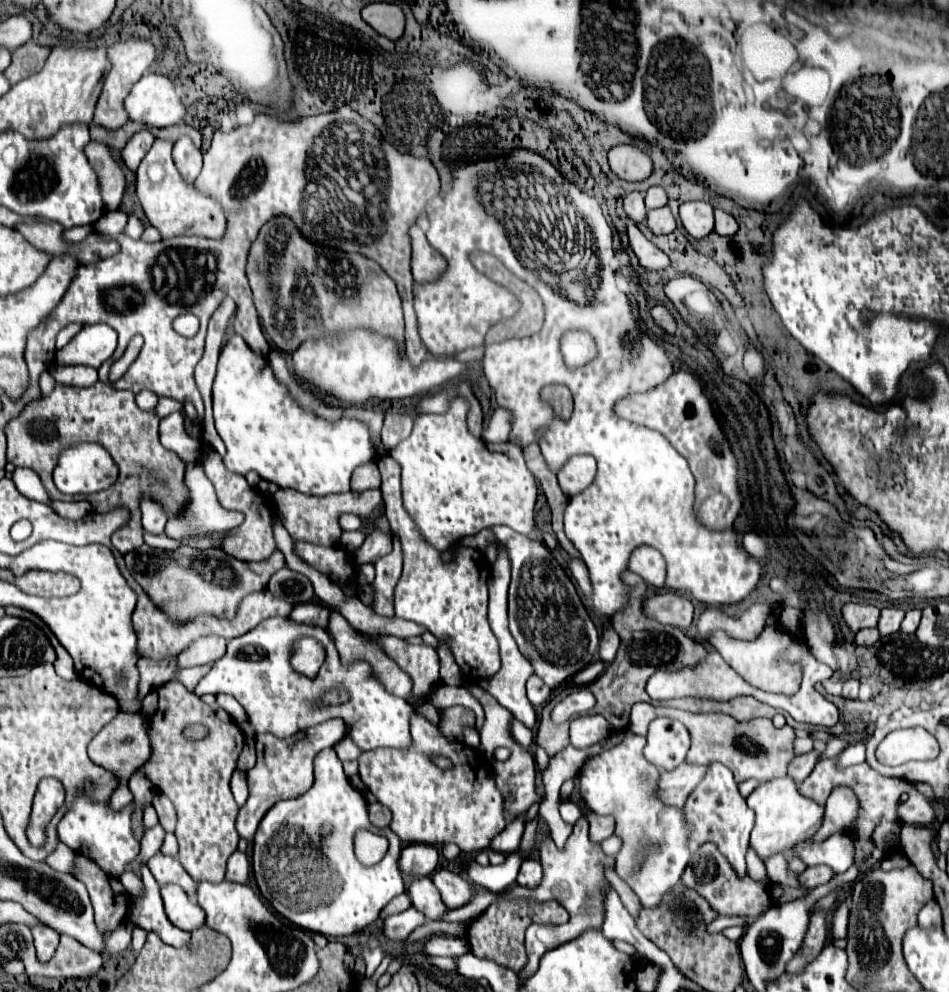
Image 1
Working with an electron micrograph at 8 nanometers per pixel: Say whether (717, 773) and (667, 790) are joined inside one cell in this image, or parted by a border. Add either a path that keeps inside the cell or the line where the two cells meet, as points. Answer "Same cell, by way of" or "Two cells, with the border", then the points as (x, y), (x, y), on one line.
Two cells, with the border (681, 810), (689, 794), (704, 779), (705, 772), (707, 771), (706, 765)

